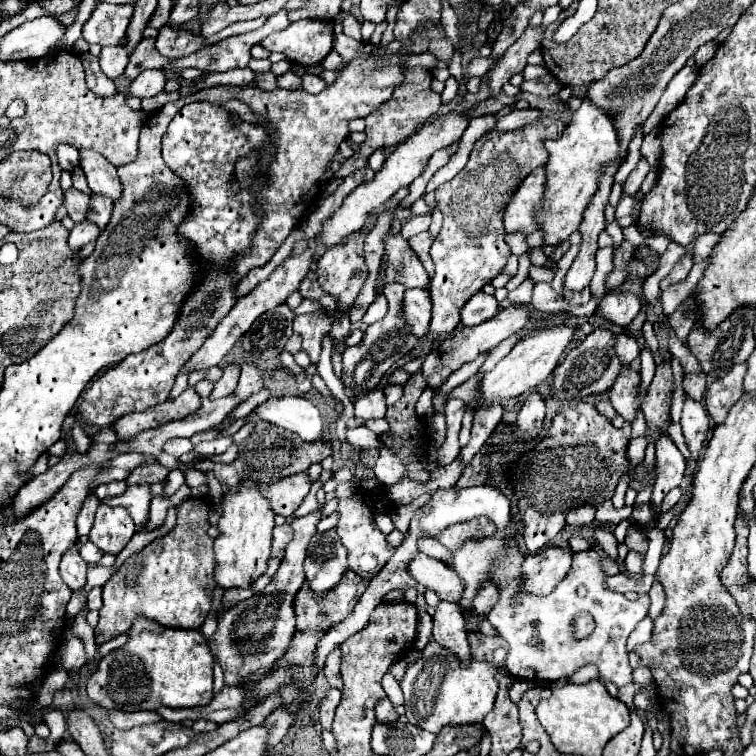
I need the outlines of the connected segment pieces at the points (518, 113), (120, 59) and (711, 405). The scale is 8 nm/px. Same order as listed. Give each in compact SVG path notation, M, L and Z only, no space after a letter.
M512 109L508 115L500 117L498 123L496 123L496 129L494 131L512 131L512 129L520 129L532 121L538 121L542 115L540 109Z
M104 47L102 53L100 53L100 65L102 65L102 71L106 73L106 77L110 79L116 79L124 73L126 65L128 65L128 59L130 55L126 53L124 47Z
M738 363L726 377L716 379L714 383L708 385L704 405L714 423L722 423L730 407L738 401L738 397L742 397L744 375L746 375L746 363Z

